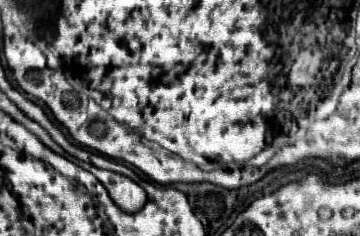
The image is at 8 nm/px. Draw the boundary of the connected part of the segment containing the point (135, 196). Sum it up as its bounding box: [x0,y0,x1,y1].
[81,161,147,213]

